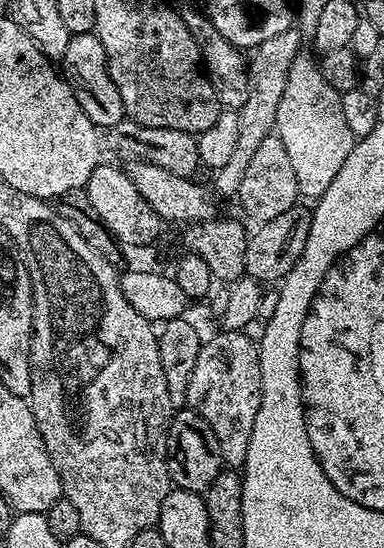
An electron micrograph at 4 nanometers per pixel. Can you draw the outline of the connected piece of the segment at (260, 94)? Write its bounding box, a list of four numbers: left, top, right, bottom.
[212,29,303,199]

